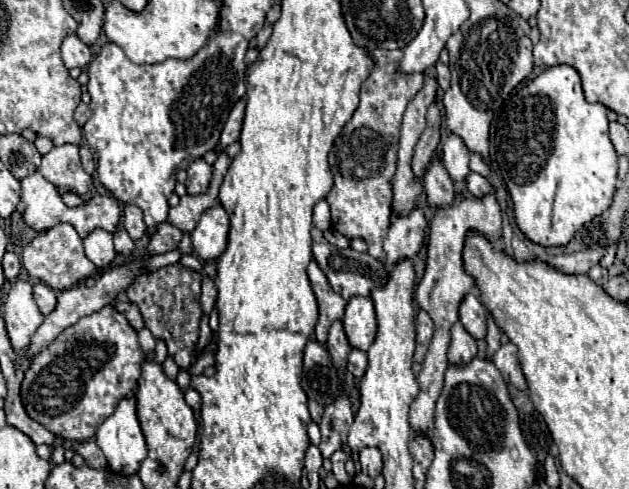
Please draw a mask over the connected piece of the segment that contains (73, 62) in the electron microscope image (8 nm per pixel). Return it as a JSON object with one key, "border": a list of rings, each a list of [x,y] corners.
{"border":[[[67,36],[61,44],[63,62],[67,68],[87,68],[91,62],[91,50],[77,36]]]}

